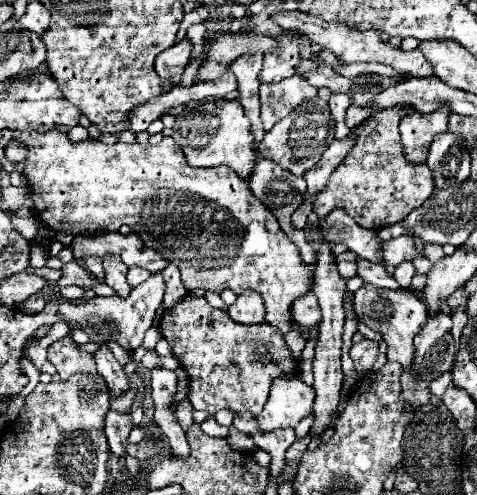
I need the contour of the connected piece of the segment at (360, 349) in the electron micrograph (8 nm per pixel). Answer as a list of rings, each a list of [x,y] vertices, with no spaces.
[[[362,339],[360,343],[352,345],[352,349],[350,349],[350,357],[352,357],[352,361],[354,361],[354,369],[356,369],[358,373],[368,371],[368,369],[374,365],[376,357],[378,357],[378,341]]]

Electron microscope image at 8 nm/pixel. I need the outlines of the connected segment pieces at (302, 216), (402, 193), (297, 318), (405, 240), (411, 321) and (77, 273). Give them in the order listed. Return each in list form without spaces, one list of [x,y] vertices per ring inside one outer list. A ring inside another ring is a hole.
[[[304,201],[304,203],[294,211],[294,215],[292,215],[292,225],[294,225],[296,229],[304,229],[310,211],[312,211],[312,201]]]
[[[394,105],[388,107],[380,113],[376,113],[374,117],[370,117],[368,121],[364,121],[360,125],[360,129],[356,129],[356,139],[352,145],[352,151],[344,157],[344,161],[334,169],[334,173],[330,175],[324,191],[314,199],[314,211],[318,213],[320,219],[324,219],[326,213],[330,213],[336,207],[346,209],[346,213],[360,225],[366,229],[382,229],[382,227],[390,227],[398,221],[402,221],[410,211],[414,211],[416,207],[420,207],[434,191],[433,174],[430,173],[426,163],[412,163],[406,159],[404,155],[404,147],[400,141],[400,123],[402,117],[402,105]]]
[[[308,293],[304,297],[298,297],[292,303],[290,309],[290,317],[294,323],[302,325],[302,327],[312,327],[316,323],[320,323],[320,307],[318,307],[318,299],[314,293]]]
[[[400,235],[390,241],[382,241],[380,245],[380,255],[382,255],[382,265],[398,265],[402,261],[416,261],[418,253],[414,251],[414,239],[410,235]]]
[[[364,285],[354,293],[354,311],[358,321],[364,321],[370,329],[382,333],[388,345],[386,351],[388,361],[398,361],[402,367],[408,367],[408,363],[412,363],[412,353],[414,353],[412,339],[426,325],[424,301],[418,295],[404,289],[376,289]]]
[[[70,261],[70,263],[62,265],[62,277],[60,277],[60,281],[58,281],[60,287],[64,287],[64,285],[80,285],[80,287],[84,287],[84,289],[92,289],[92,287],[98,285],[98,283],[100,283],[100,281],[98,281],[96,277],[92,277],[92,275],[84,269],[84,265],[80,265],[78,261]]]

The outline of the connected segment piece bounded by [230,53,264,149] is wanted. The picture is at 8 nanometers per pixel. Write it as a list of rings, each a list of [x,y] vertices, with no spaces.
[[[254,53],[254,55],[244,55],[238,57],[230,71],[236,75],[238,79],[238,103],[244,107],[246,117],[252,123],[252,137],[254,137],[254,149],[258,149],[262,137],[264,137],[264,129],[262,129],[262,121],[260,121],[260,103],[258,103],[258,73],[262,67],[262,55]]]

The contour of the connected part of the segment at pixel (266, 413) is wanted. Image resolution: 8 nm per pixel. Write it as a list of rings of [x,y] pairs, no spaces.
[[[276,379],[270,389],[270,397],[256,417],[262,431],[274,431],[278,427],[294,427],[312,413],[314,387],[296,379]]]

